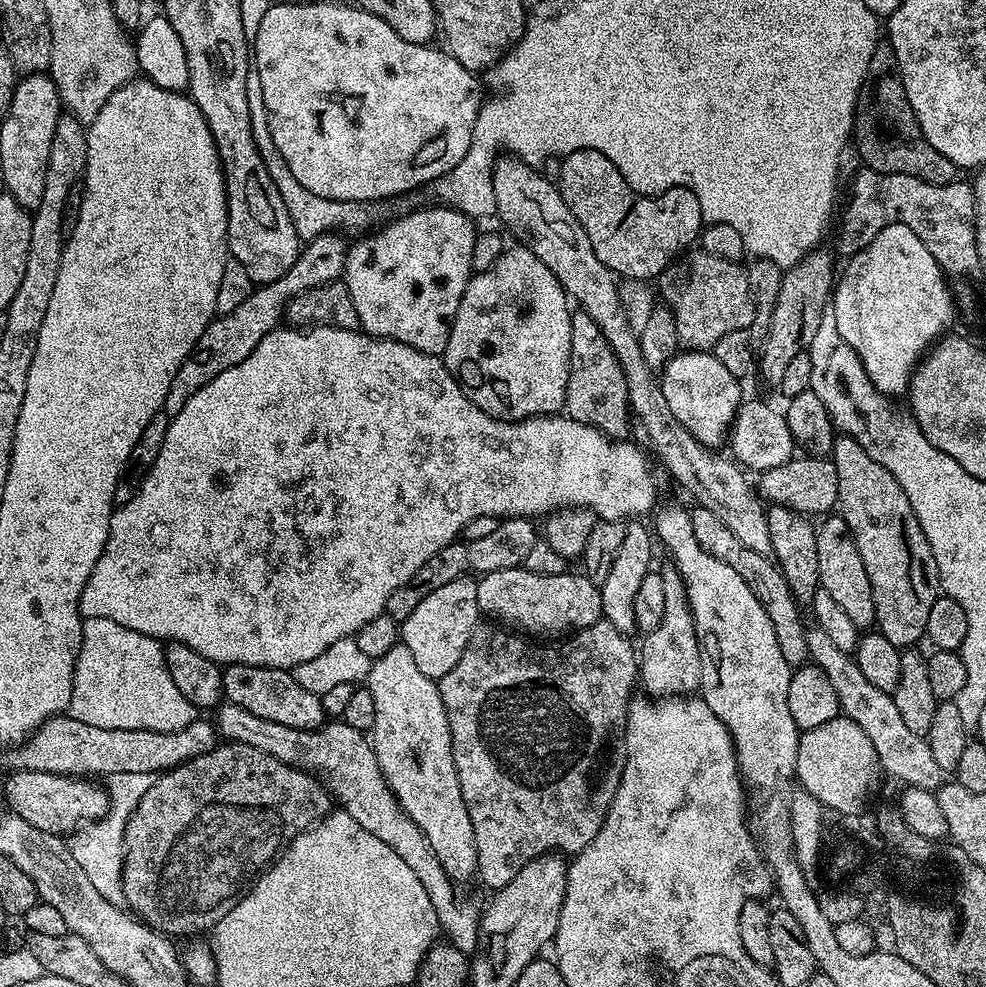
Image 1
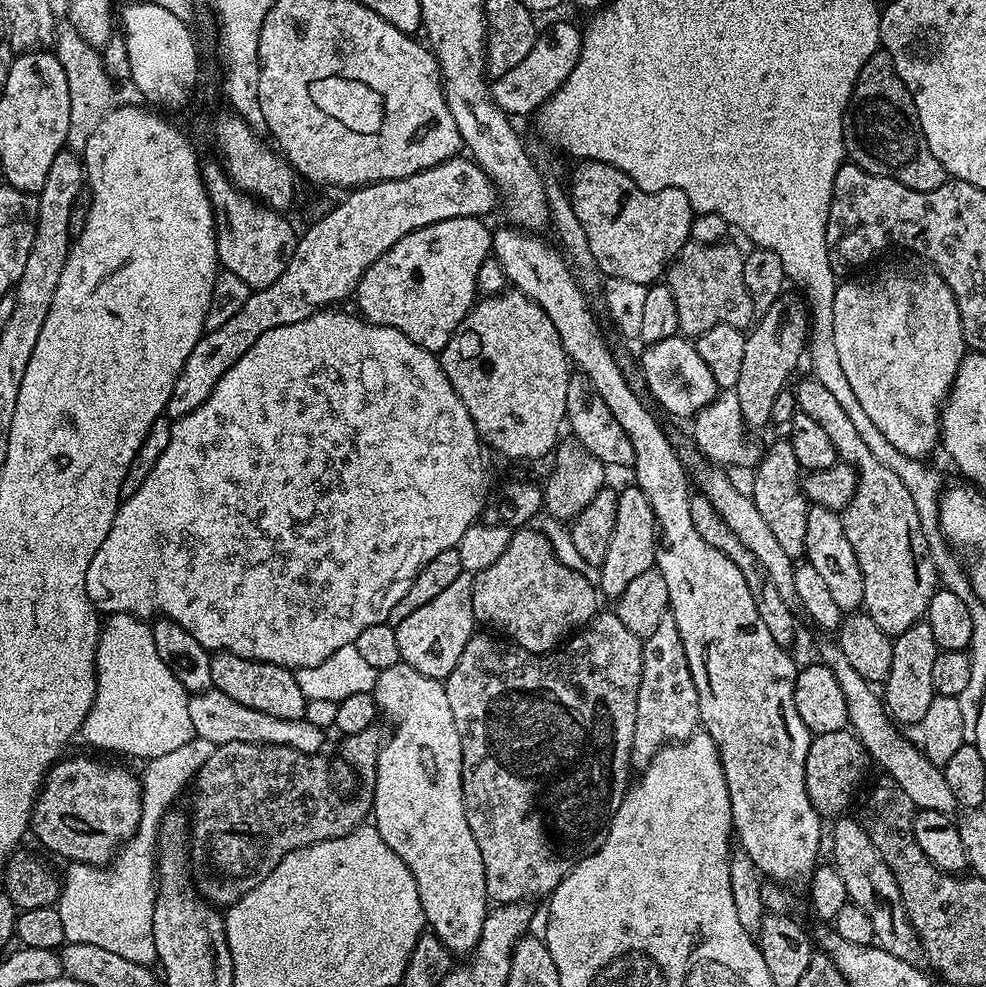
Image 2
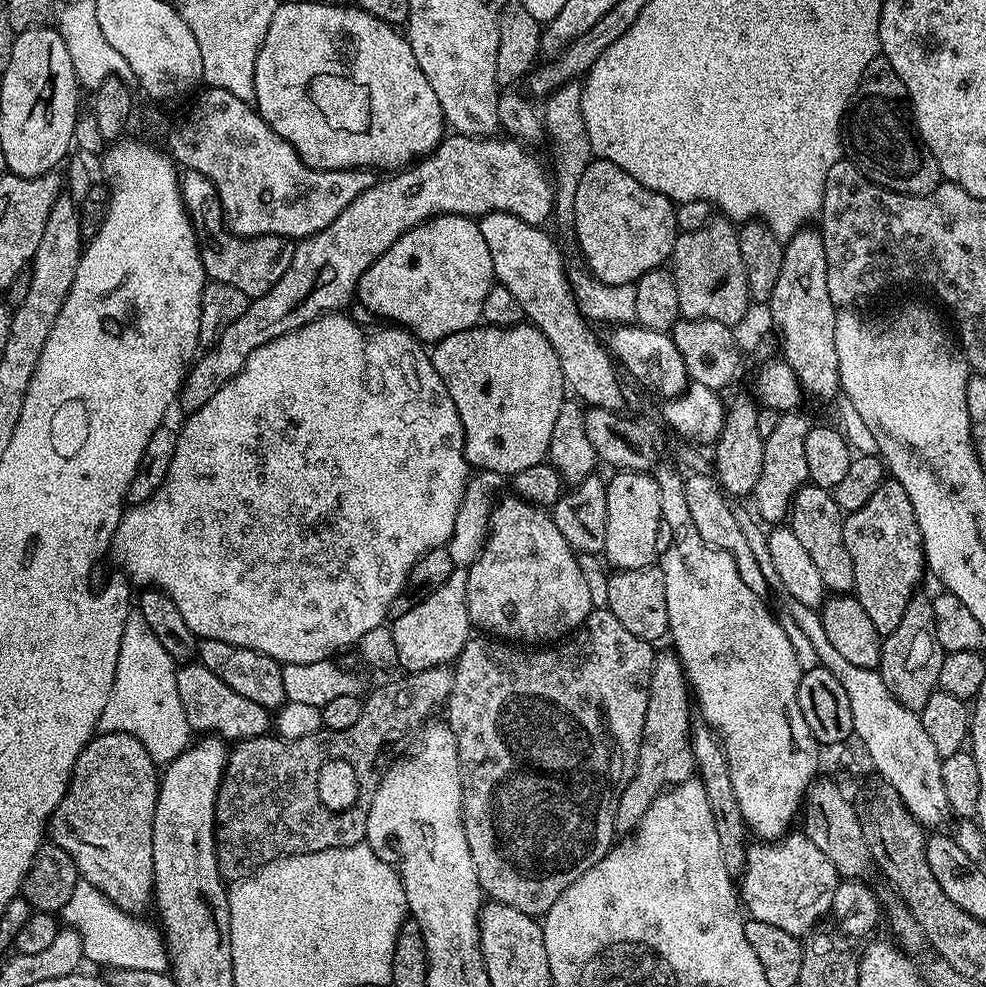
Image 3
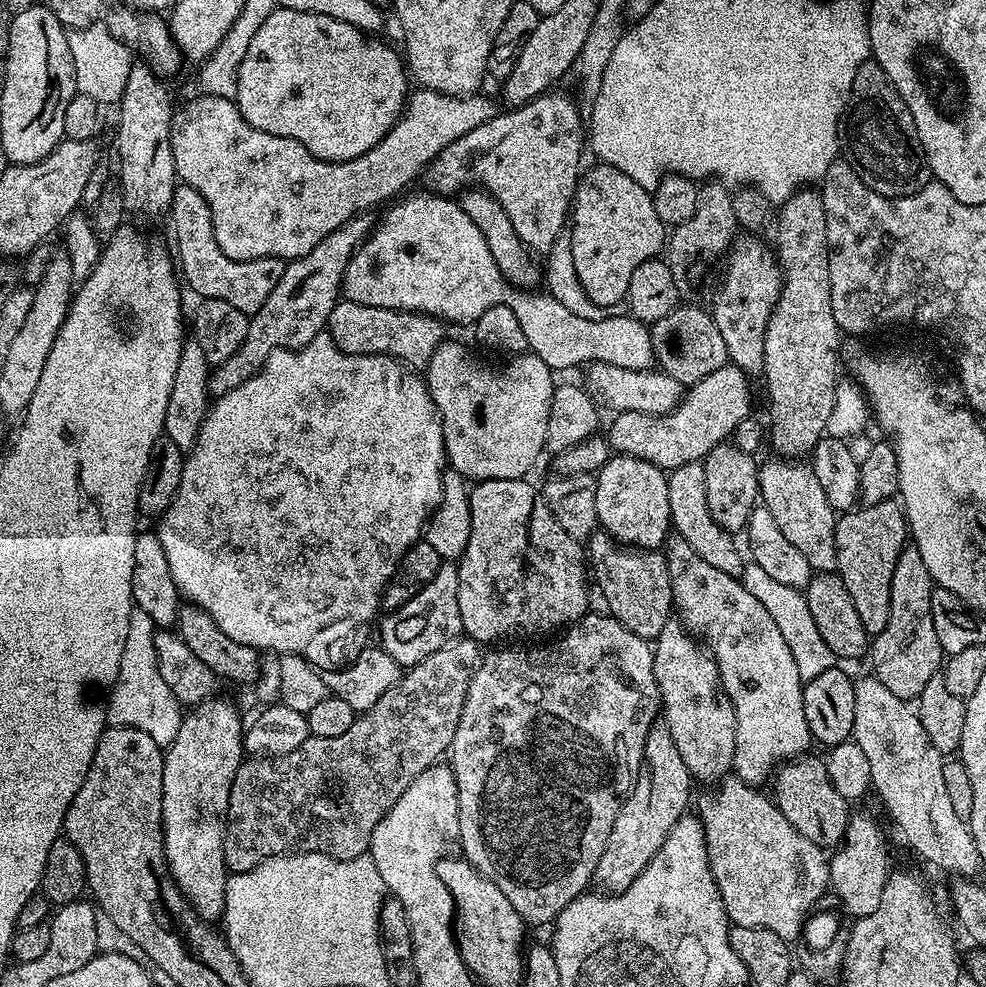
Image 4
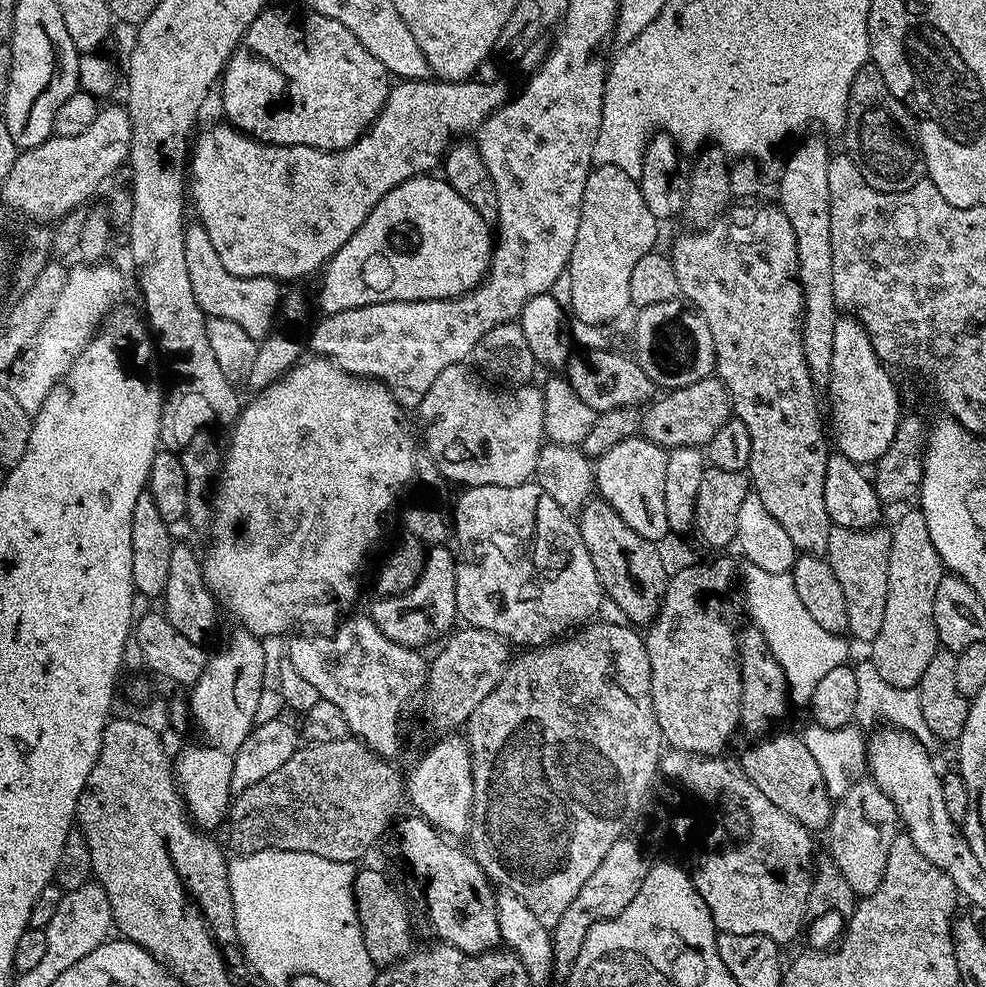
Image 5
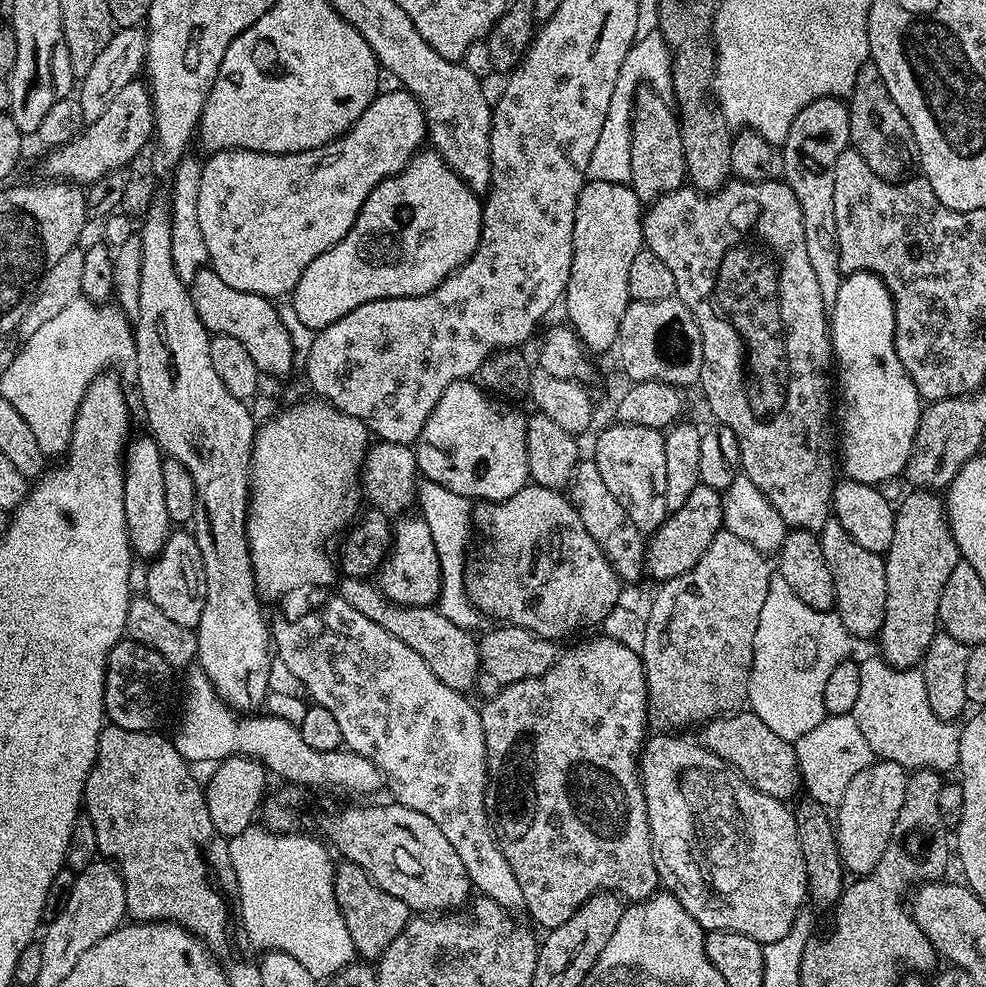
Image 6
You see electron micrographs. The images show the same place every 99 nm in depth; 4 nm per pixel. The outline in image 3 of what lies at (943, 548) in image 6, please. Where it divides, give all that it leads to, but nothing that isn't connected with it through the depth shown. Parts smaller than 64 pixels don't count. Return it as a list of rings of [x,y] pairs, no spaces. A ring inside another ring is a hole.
[[[916,594],[909,599],[898,626],[894,626],[890,635],[883,637],[878,671],[890,694],[902,706],[919,714],[938,691],[938,674],[942,674],[945,655],[934,630],[932,601],[927,595],[924,597]]]

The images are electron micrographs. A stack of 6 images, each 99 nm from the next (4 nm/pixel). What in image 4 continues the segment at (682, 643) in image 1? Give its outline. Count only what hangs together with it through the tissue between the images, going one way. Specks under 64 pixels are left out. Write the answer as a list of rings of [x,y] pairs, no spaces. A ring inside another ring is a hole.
[[[663,722],[653,724],[648,731],[644,760],[640,764],[632,793],[618,810],[618,818],[614,818],[614,826],[610,826],[610,838],[606,838],[606,846],[602,850],[602,858],[598,858],[594,880],[604,887],[601,889],[605,893],[625,892],[634,878],[646,870],[672,827],[685,815],[687,808],[684,807],[688,804],[692,787],[692,775],[686,762],[682,762],[682,754],[678,754],[678,746],[674,746],[668,725]]]

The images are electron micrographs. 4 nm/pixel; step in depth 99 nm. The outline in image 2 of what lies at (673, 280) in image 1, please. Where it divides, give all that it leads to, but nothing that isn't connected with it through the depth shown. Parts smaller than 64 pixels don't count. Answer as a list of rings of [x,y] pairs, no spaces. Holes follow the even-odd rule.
[[[689,242],[668,265],[666,283],[676,299],[678,326],[685,337],[698,337],[719,324],[744,330],[753,323],[754,309],[750,302],[750,290],[746,290],[744,258],[745,253],[739,252],[732,242]]]

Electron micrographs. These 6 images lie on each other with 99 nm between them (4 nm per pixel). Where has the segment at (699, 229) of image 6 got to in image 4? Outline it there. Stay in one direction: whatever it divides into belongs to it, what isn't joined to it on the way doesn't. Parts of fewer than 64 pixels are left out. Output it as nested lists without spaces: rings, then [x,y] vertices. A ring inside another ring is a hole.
[[[747,234],[733,239],[723,265],[724,281],[710,305],[712,321],[718,326],[718,334],[722,334],[722,342],[726,342],[729,361],[749,374],[763,373],[766,326],[772,307],[780,297],[782,277],[778,256],[775,251],[767,252],[764,244],[763,239]],[[792,458],[771,459],[766,461],[765,464],[763,461],[759,465],[759,499],[762,501],[762,507],[770,510],[778,530],[782,530],[782,534],[786,534],[787,540],[801,552],[802,558],[806,558],[806,562],[810,562],[813,573],[836,572],[836,563],[838,562],[838,554],[836,553],[836,521],[838,513],[835,508],[830,506],[830,502],[826,502],[826,494],[814,474],[811,463],[797,462]]]

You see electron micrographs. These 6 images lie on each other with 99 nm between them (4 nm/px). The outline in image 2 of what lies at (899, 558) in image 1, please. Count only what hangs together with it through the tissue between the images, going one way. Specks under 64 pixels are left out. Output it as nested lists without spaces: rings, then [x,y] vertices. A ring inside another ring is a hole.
[[[797,379],[796,387],[794,384],[797,409],[826,430],[830,442],[834,442],[837,457],[856,469],[854,498],[850,498],[842,515],[846,538],[862,570],[863,611],[874,618],[886,635],[898,637],[927,617],[930,598],[938,591],[936,563],[932,561],[922,522],[918,522],[918,509],[902,478],[898,478],[890,466],[882,466],[882,462],[874,458],[870,446],[858,435],[854,422],[850,422],[846,410],[842,410],[842,402],[838,402],[822,382],[807,379]]]

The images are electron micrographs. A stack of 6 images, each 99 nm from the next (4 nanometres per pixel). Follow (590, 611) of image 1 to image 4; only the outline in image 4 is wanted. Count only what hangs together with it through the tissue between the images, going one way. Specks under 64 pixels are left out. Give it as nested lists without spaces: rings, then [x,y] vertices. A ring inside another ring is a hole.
[[[527,479],[519,480],[482,480],[469,491],[470,498],[470,542],[460,555],[458,567],[460,570],[460,585],[458,586],[458,610],[462,614],[462,632],[481,645],[487,646],[491,640],[500,640],[503,636],[544,636],[555,628],[567,629],[577,623],[580,617],[589,611],[588,584],[584,581],[584,564],[586,568],[586,552],[581,541],[570,538],[562,526],[554,518],[550,506],[544,501],[543,495]]]

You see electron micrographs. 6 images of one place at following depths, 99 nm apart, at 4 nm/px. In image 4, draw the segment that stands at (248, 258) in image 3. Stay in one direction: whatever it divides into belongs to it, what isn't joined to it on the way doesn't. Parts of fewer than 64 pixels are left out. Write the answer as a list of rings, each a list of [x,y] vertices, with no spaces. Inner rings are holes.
[[[177,183],[173,190],[171,216],[172,232],[176,235],[175,255],[178,257],[183,283],[187,287],[189,284],[197,292],[197,297],[205,300],[222,298],[222,302],[230,302],[232,306],[238,306],[238,310],[249,314],[259,310],[262,302],[270,298],[270,290],[278,286],[278,278],[282,278],[286,267],[285,261],[273,256],[263,256],[257,260],[235,260],[222,254],[214,238],[210,210],[202,194],[198,194],[198,190],[188,184]]]

